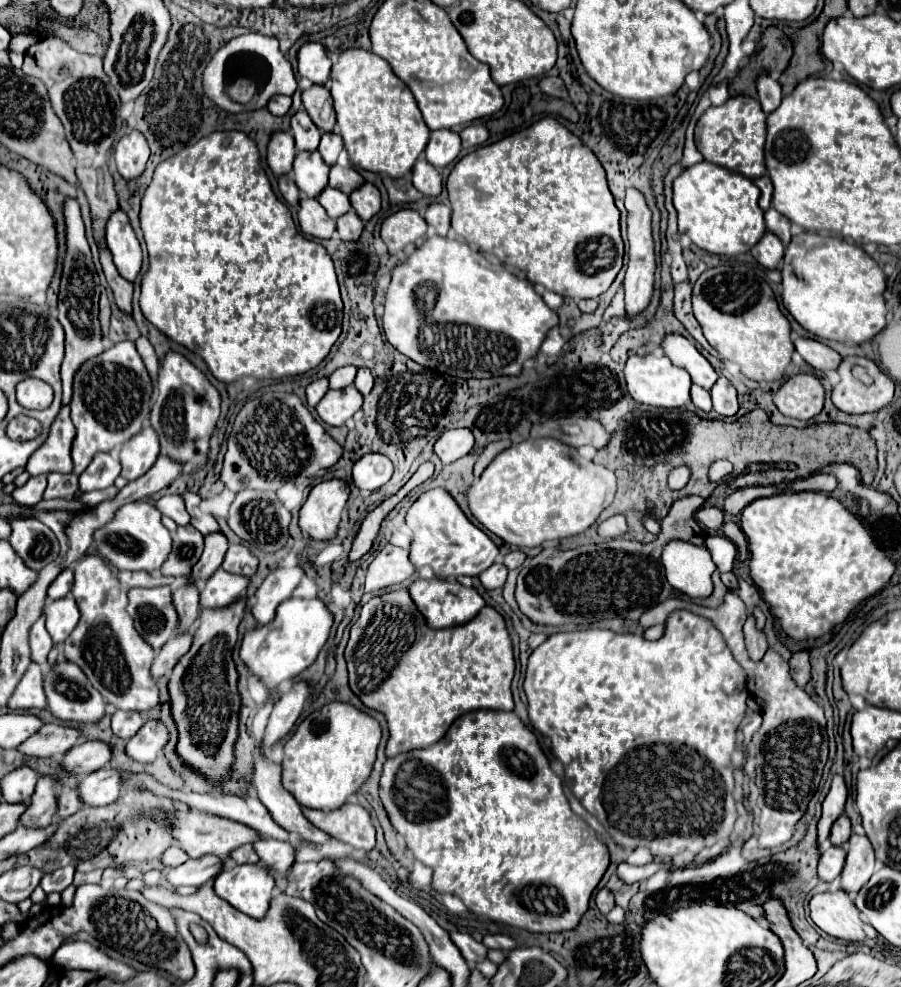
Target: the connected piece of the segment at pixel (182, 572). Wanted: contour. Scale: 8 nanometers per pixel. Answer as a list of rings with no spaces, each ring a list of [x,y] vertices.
[[[178,526],[174,534],[174,546],[168,562],[162,566],[164,576],[188,576],[192,566],[200,560],[204,550],[204,536],[194,526]]]

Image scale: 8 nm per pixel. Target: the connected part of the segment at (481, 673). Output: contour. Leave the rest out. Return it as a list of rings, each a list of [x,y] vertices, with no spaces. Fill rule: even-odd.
[[[398,590],[398,592],[386,592],[382,596],[376,596],[372,598],[370,602],[366,602],[360,610],[360,618],[354,622],[354,626],[350,628],[350,640],[348,640],[348,646],[346,646],[346,662],[348,662],[348,674],[350,674],[350,688],[352,692],[364,702],[366,708],[370,710],[376,710],[376,712],[382,712],[386,722],[388,722],[388,732],[390,732],[390,738],[388,738],[388,744],[386,744],[386,758],[392,758],[396,754],[402,754],[402,752],[410,752],[414,748],[428,748],[432,746],[434,742],[438,742],[440,738],[444,738],[446,730],[450,728],[450,724],[466,714],[466,712],[472,712],[472,710],[480,710],[480,708],[490,708],[490,710],[514,710],[514,702],[512,702],[512,690],[510,690],[510,684],[512,684],[512,678],[514,678],[514,652],[512,652],[512,642],[510,642],[510,636],[506,632],[506,622],[504,618],[492,608],[492,606],[484,606],[476,618],[472,618],[470,622],[466,624],[460,624],[456,628],[444,628],[444,630],[434,630],[434,628],[428,628],[426,626],[426,620],[424,616],[418,612],[418,608],[414,606],[408,590]]]

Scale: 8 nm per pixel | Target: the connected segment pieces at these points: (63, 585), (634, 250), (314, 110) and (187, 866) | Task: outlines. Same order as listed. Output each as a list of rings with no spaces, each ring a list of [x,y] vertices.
[[[70,568],[62,570],[62,572],[56,576],[56,580],[50,584],[50,588],[48,588],[48,598],[50,598],[50,600],[64,598],[64,596],[70,592],[72,582],[74,582],[74,574],[72,574],[72,570],[70,570]]]
[[[630,186],[626,190],[626,210],[628,210],[628,242],[630,242],[630,262],[624,278],[624,302],[628,318],[636,318],[642,314],[652,298],[654,292],[654,270],[656,270],[656,256],[654,256],[654,240],[652,240],[652,212],[646,204],[644,194]]]
[[[312,86],[302,92],[302,102],[312,118],[312,122],[322,130],[322,132],[332,132],[336,126],[334,118],[334,108],[332,108],[332,96],[326,86]]]
[[[206,854],[206,858],[200,858],[200,860],[190,858],[176,868],[164,870],[164,878],[170,886],[182,886],[182,884],[202,886],[214,876],[218,876],[224,870],[224,866],[226,864],[222,858],[216,858],[214,854]]]

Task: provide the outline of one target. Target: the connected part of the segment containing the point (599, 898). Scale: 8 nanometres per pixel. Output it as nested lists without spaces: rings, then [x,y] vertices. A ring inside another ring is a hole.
[[[602,888],[598,894],[596,894],[596,906],[602,914],[608,914],[612,908],[614,908],[614,896],[610,890]]]

